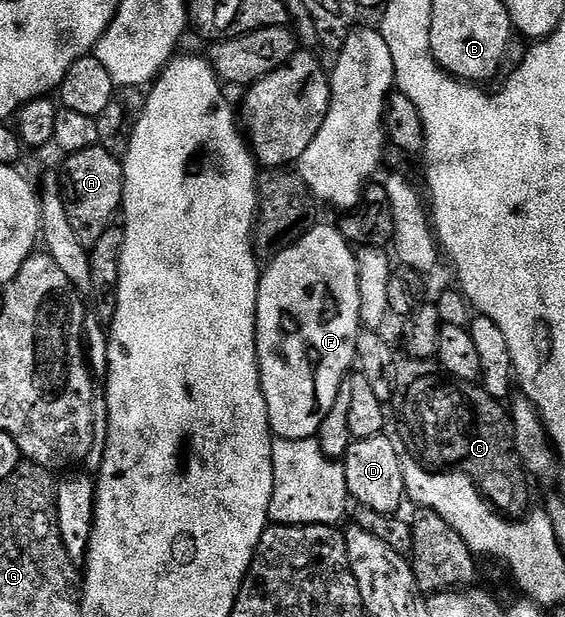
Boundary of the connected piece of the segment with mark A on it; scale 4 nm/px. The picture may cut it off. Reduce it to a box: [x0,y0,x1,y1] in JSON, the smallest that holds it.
[61,144,123,251]

